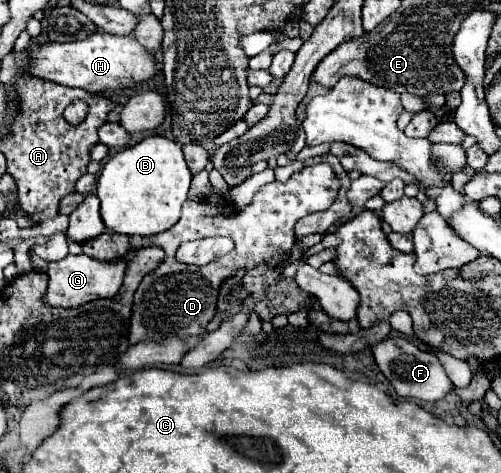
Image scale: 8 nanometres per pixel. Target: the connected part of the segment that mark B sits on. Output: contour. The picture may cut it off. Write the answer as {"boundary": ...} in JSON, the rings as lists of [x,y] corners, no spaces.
{"boundary":[[[147,136],[105,160],[97,180],[101,218],[109,230],[127,236],[153,236],[165,232],[179,220],[189,184],[191,170],[185,164],[181,146],[165,136]]]}

